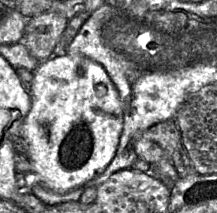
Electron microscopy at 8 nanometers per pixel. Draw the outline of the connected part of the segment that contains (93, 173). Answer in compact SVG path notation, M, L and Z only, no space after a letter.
M53 55L51 58L41 61L33 72L31 108L21 125L21 135L29 147L28 158L32 165L32 171L30 173L34 175L34 184L40 183L53 192L65 193L101 174L113 160L124 127L123 104L120 94L105 68L98 62L83 55Z

